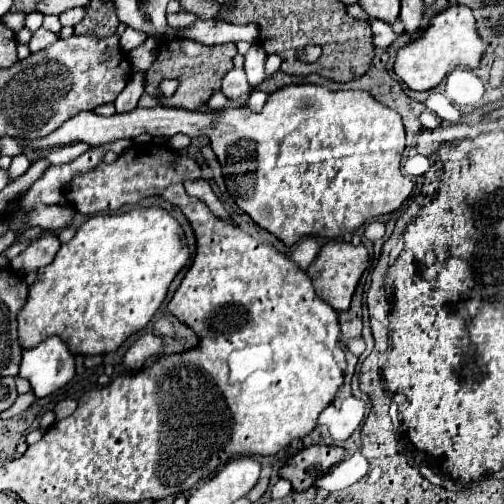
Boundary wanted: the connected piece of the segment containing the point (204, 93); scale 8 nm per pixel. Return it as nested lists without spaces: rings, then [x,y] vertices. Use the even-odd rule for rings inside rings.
[[[189,39],[167,41],[161,45],[159,54],[157,54],[157,60],[153,62],[153,66],[145,74],[147,76],[147,80],[145,80],[145,92],[157,96],[159,102],[163,106],[169,106],[169,108],[201,110],[207,104],[209,96],[215,90],[221,90],[221,80],[233,68],[231,60],[233,60],[235,54],[237,54],[237,49],[234,43],[205,46],[201,42]],[[165,78],[173,78],[173,80],[179,82],[179,88],[177,88],[177,92],[171,98],[165,98],[159,92],[159,84]]]

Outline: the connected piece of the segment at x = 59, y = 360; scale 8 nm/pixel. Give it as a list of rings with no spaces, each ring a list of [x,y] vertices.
[[[51,336],[39,346],[23,352],[19,376],[29,380],[37,398],[49,396],[75,376],[73,354],[61,338]]]

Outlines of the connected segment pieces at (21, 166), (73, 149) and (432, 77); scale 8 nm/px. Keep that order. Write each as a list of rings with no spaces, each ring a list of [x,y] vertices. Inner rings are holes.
[[[21,154],[19,158],[15,158],[13,162],[11,162],[11,166],[9,166],[9,182],[13,182],[13,180],[17,180],[19,176],[23,176],[25,172],[27,172],[27,168],[31,166],[31,162],[27,160],[27,156],[25,154]]]
[[[81,142],[69,144],[69,146],[63,146],[63,148],[53,150],[53,152],[47,156],[47,160],[49,160],[51,164],[69,164],[69,162],[77,160],[77,156],[89,152],[89,148],[91,148],[89,144],[81,144]]]
[[[453,4],[437,16],[439,18],[433,16],[429,20],[429,26],[421,36],[397,50],[393,72],[407,84],[409,90],[431,90],[445,78],[447,72],[457,66],[477,68],[483,56],[485,46],[477,34],[477,22],[473,18],[473,12],[467,6]]]

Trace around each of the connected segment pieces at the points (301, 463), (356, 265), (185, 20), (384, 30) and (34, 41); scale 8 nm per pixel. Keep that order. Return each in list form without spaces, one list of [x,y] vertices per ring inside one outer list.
[[[309,446],[299,450],[281,466],[279,476],[293,484],[293,490],[307,490],[313,482],[325,474],[333,464],[343,458],[343,448],[337,446]]]
[[[327,242],[321,248],[319,256],[313,260],[313,264],[307,268],[307,274],[313,280],[317,296],[321,296],[331,308],[341,312],[341,310],[349,310],[351,296],[355,292],[355,286],[357,286],[361,274],[367,268],[367,264],[369,264],[369,254],[363,244],[353,246],[347,242]]]
[[[179,10],[179,12],[173,12],[173,14],[167,14],[167,24],[173,26],[173,28],[185,28],[185,26],[189,26],[189,24],[195,22],[195,20],[197,20],[197,18],[191,16],[191,14],[185,12],[185,10]]]
[[[371,18],[371,32],[373,32],[373,44],[377,48],[387,48],[397,38],[397,34],[393,32],[393,28],[387,22],[377,20],[377,18],[375,20]]]
[[[39,28],[37,32],[33,32],[33,38],[31,38],[31,42],[29,42],[29,50],[31,50],[31,52],[39,52],[39,50],[47,48],[49,44],[53,44],[57,38],[59,38],[57,34],[53,34],[53,32],[45,30],[45,28]]]

